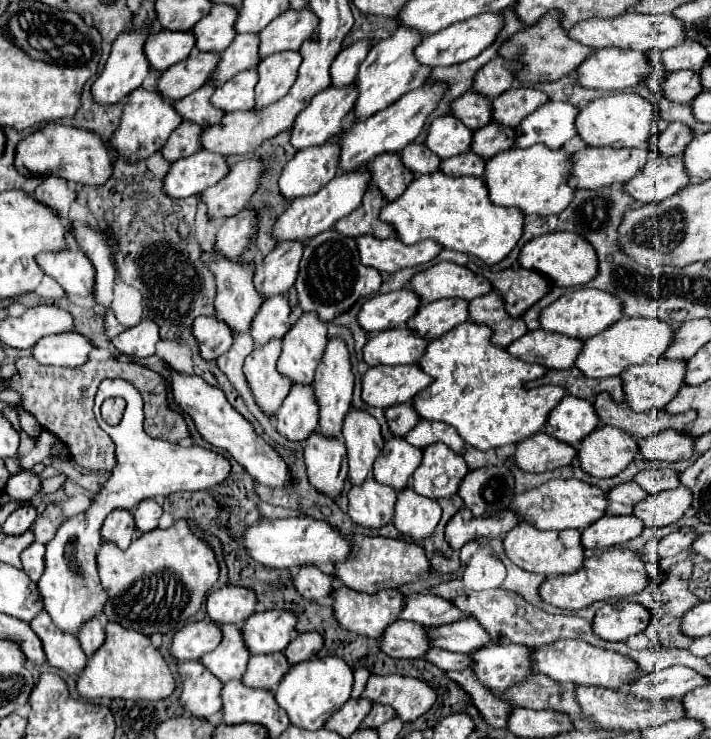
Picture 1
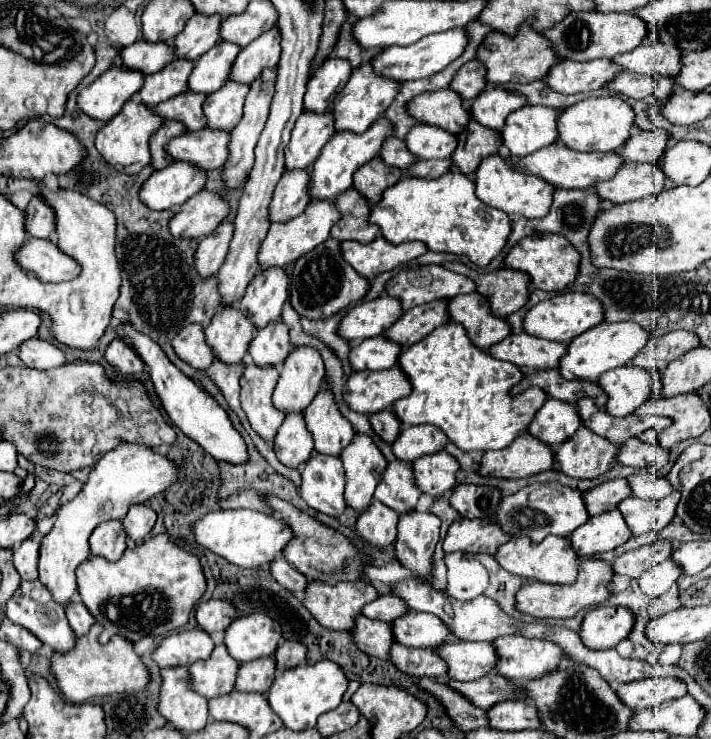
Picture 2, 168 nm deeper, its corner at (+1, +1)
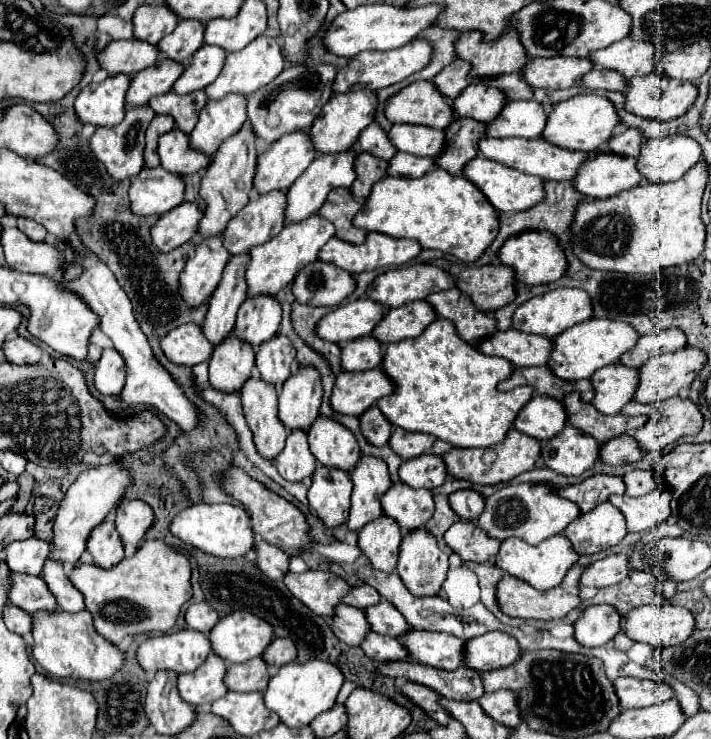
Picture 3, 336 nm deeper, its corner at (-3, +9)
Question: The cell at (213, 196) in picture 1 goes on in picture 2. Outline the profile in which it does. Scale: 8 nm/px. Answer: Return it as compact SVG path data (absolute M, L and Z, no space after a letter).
M201 190L191 196L169 222L175 238L197 238L211 234L229 216L229 200L219 192Z

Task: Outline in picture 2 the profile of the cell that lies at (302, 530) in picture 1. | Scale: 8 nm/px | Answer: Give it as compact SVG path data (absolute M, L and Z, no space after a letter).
M255 510L211 512L193 524L193 532L201 546L223 556L239 568L259 568L263 564L271 564L277 556L283 554L283 548L289 544L289 540L293 540L293 532L283 520Z

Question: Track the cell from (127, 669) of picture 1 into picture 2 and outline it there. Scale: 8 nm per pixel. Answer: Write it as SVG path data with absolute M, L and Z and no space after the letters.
M95 624L91 632L83 638L77 638L73 652L69 654L53 654L51 670L59 682L61 692L69 702L87 702L95 696L123 694L123 692L143 692L151 684L151 674L143 660L135 654L133 642L123 636L113 636L107 644L99 642L99 634L103 632L101 624Z

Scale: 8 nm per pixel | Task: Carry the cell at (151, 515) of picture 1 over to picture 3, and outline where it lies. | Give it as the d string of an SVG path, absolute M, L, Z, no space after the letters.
M143 500L121 502L115 510L115 528L121 542L137 544L153 522L153 512Z

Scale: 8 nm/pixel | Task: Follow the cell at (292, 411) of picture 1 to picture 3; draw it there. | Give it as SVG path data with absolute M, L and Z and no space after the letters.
M291 432L287 436L285 450L281 452L281 458L275 460L275 466L279 474L289 482L303 482L309 480L315 472L317 460L313 460L307 444L305 432Z

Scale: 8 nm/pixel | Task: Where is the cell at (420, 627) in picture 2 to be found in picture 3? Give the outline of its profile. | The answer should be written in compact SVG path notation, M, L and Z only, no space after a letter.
M381 600L371 608L365 608L365 618L371 630L377 634L387 634L397 638L397 636L403 636L407 630L411 630L409 624L401 620L401 614L397 612L397 608L391 608L391 604L385 604L385 600Z

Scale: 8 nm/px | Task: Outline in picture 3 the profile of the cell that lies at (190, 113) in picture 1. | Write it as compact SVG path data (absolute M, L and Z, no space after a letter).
M197 90L193 94L185 94L185 96L177 96L175 92L167 92L163 96L151 98L149 106L155 110L155 114L167 114L173 116L177 130L189 134L195 124L197 124L197 116L201 112L201 108L205 106L207 96L203 94L203 90Z

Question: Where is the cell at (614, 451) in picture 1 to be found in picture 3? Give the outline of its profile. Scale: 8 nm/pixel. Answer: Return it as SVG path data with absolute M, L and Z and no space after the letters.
M567 424L561 434L543 442L541 458L543 464L557 474L579 476L599 458L599 444Z

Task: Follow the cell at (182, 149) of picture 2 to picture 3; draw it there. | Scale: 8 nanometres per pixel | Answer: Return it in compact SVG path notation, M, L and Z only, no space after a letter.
M171 130L159 138L157 154L161 160L161 168L179 176L195 174L201 168L209 166L205 164L205 156L189 152L189 136L177 130Z

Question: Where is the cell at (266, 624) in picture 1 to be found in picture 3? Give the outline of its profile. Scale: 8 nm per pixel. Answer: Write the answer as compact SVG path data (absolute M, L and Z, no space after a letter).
M233 612L223 616L209 634L213 654L231 664L261 656L271 638L273 630L269 624L249 612Z

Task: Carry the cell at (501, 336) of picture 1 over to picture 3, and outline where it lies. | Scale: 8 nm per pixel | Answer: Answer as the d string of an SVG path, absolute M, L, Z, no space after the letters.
M457 288L435 292L427 296L425 302L431 304L439 318L451 320L459 338L465 342L483 340L485 336L491 336L495 332L495 318L491 314L469 308L469 304L461 300L461 292L457 292Z

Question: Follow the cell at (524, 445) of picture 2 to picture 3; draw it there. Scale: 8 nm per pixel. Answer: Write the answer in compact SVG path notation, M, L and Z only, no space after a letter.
M511 428L507 432L505 440L499 444L493 444L489 448L473 448L473 450L451 448L447 454L441 454L441 458L447 466L449 476L453 476L457 480L467 480L473 484L491 484L493 486L493 484L509 482L515 476L519 476L521 472L533 470L535 462L537 462L537 452L541 452L541 444L537 440Z

